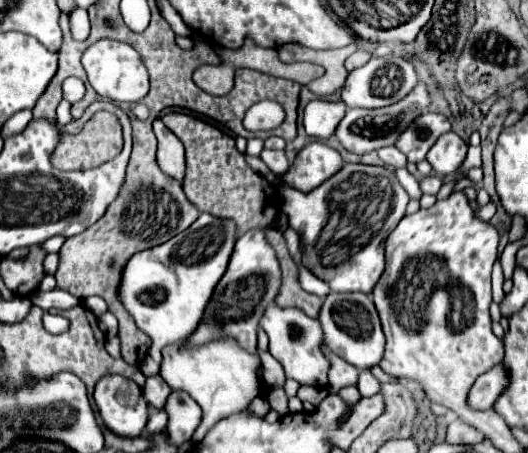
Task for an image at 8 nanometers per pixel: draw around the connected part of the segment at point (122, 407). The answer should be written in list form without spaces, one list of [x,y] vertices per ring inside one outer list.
[[[121,375],[103,377],[95,385],[95,405],[109,431],[119,437],[139,437],[149,411],[139,385]]]

